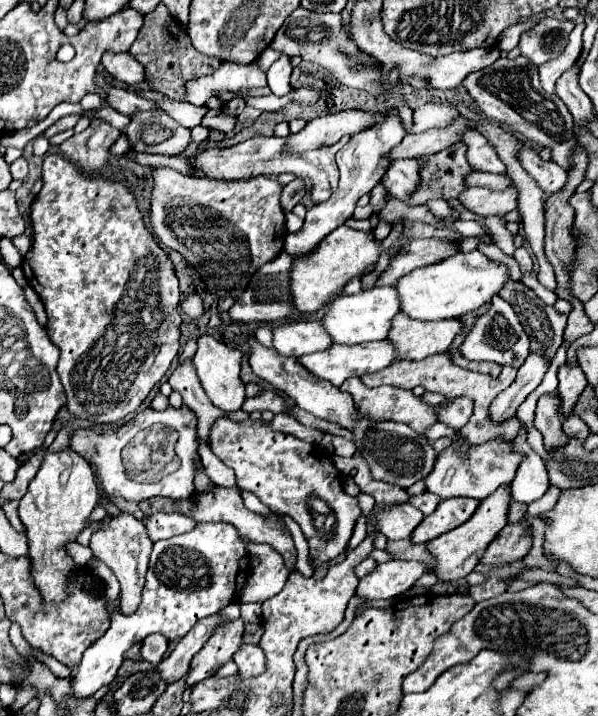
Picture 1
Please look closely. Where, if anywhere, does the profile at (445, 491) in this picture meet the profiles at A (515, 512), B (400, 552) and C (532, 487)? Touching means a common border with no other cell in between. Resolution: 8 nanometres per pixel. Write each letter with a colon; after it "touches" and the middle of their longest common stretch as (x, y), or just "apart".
A: apart
B: apart
C: touches (517, 463)

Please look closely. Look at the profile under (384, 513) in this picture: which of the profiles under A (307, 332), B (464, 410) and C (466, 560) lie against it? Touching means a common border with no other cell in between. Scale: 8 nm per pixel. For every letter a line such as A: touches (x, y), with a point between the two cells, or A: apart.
A: apart
B: apart
C: apart

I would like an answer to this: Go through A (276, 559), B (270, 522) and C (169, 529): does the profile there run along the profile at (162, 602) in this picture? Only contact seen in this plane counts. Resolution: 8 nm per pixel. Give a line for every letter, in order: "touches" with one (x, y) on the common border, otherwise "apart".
A: touches (244, 583)
B: touches (228, 523)
C: touches (178, 534)

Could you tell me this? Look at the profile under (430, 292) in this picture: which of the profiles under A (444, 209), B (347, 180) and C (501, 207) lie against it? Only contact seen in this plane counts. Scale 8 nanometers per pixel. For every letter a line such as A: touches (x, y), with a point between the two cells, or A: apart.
A: apart
B: apart
C: apart

